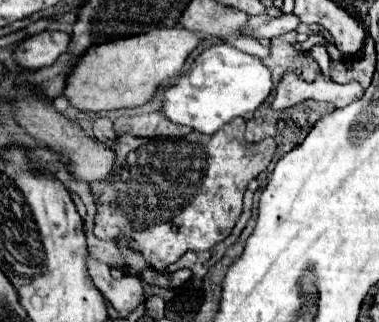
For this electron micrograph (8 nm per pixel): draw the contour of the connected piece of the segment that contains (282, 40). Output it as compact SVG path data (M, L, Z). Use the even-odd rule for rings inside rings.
M291 31L273 38L271 40L271 54L263 60L273 74L283 74L285 70L297 72L305 82L313 82L317 76L321 76L319 64L313 60L309 50L297 50L295 44L297 38L296 31Z

